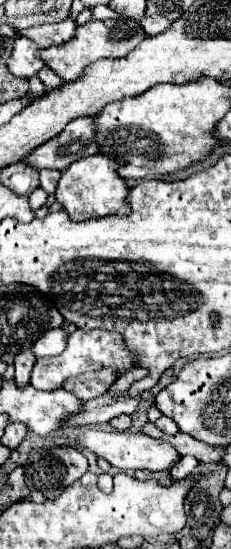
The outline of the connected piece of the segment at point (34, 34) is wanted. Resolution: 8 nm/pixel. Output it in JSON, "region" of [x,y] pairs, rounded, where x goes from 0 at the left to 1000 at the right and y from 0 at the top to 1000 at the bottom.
{"region":[[[290,33],[247,44],[195,44],[195,47],[82,55],[82,62],[117,66],[152,80],[169,80],[169,87],[212,87],[212,84],[255,84],[255,80],[290,77],[325,62],[325,47],[333,44],[307,33]]]}

